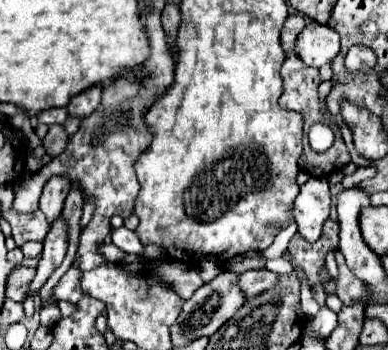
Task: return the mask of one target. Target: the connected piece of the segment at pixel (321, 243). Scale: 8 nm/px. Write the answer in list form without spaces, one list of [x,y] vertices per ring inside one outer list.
[[[329,219],[325,223],[325,229],[323,229],[323,235],[315,241],[315,243],[309,243],[305,241],[303,237],[299,237],[297,233],[293,235],[293,239],[289,241],[289,255],[293,257],[291,259],[291,265],[293,269],[295,267],[301,267],[305,271],[305,277],[309,281],[309,287],[317,285],[317,283],[323,283],[321,281],[321,267],[325,265],[325,255],[333,249],[337,249],[337,241],[339,241],[339,227],[337,227],[337,221],[335,219]]]

